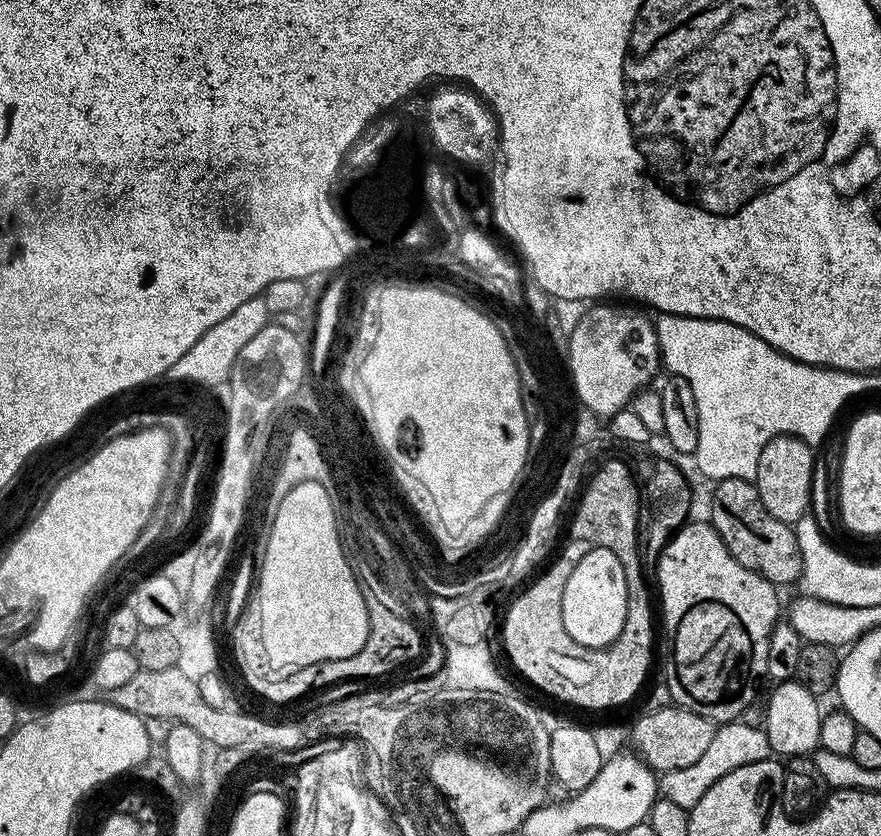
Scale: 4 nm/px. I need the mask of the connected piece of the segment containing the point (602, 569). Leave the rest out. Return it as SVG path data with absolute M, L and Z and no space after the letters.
M589 547L572 568L570 578L566 578L566 590L562 590L562 622L566 634L574 638L574 642L582 642L582 646L591 648L605 648L610 646L622 634L622 626L628 622L628 595L626 594L626 573L622 570L622 562L618 557L610 554L605 548Z

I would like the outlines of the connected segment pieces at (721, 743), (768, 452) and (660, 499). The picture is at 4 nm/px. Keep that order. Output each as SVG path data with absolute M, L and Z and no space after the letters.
M729 722L719 725L709 748L702 753L702 758L698 758L698 762L693 762L683 770L670 770L659 777L659 795L665 800L691 810L700 801L702 794L706 794L706 790L710 790L710 786L718 782L718 778L730 774L730 770L738 770L738 766L746 766L750 762L769 759L772 747L763 727L756 725L755 728L752 724L744 723Z
M776 436L758 454L758 470L754 481L762 506L782 522L795 525L797 520L809 515L808 503L812 500L813 445L796 436Z
M644 456L634 464L636 487L640 493L638 526L636 527L636 545L640 559L640 571L645 574L655 573L660 565L660 555L664 547L672 541L679 528L689 523L690 486L683 476L679 463L672 460L659 460L656 456Z

